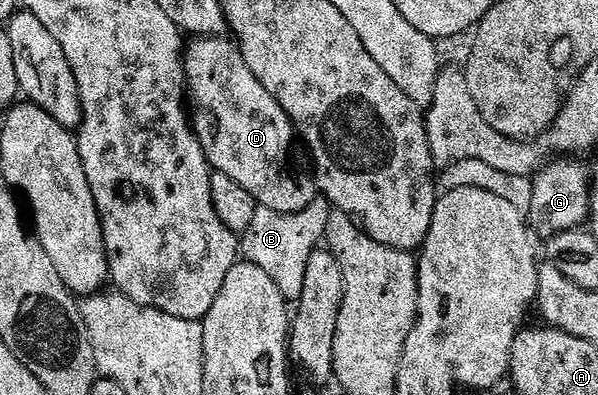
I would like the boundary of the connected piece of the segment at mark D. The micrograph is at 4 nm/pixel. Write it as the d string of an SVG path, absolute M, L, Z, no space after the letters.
M195 36L186 43L183 52L183 67L187 73L187 98L189 99L189 117L195 128L195 135L199 138L201 148L205 152L207 162L212 171L217 174L229 176L229 180L237 180L237 184L241 184L241 188L245 188L245 192L249 192L249 196L253 196L259 206L271 208L274 212L283 214L299 213L317 197L314 189L307 190L307 186L303 182L298 182L293 175L287 171L287 153L291 150L291 134L293 138L293 127L291 119L281 108L281 104L277 104L277 100L273 96L269 96L269 92L265 88L265 84L261 84L261 80L257 80L257 76L253 76L253 72L249 68L249 64L245 64L245 56L239 50L238 45L230 37L227 36Z

